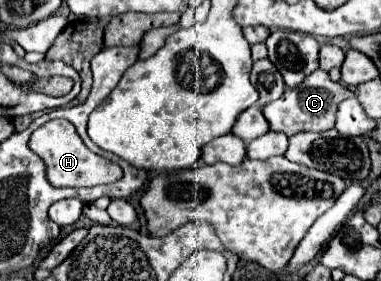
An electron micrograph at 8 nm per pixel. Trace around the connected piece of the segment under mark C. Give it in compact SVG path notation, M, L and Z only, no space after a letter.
M317 70L311 76L307 76L303 84L299 84L293 90L287 90L279 100L267 104L263 108L263 116L267 118L271 130L283 132L287 136L301 132L301 130L321 132L321 130L333 128L337 106L339 106L341 100L345 100L349 96L353 96L353 92L347 86L343 86L339 82L331 82L329 74L325 70Z

